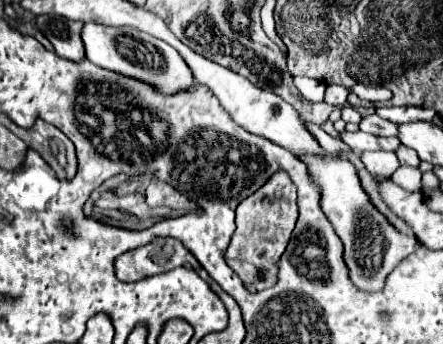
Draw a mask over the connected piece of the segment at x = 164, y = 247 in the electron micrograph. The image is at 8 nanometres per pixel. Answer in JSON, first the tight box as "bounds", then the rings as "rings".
{"bounds":[113,237,201,283],"rings":[[[155,237],[151,243],[131,249],[113,261],[115,277],[127,283],[175,267],[191,267],[195,271],[201,271],[197,259],[185,249],[179,239],[173,237]]]}

